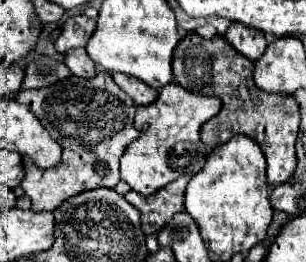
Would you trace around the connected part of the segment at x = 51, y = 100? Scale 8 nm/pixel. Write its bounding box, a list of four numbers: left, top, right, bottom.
[16,72,140,212]

